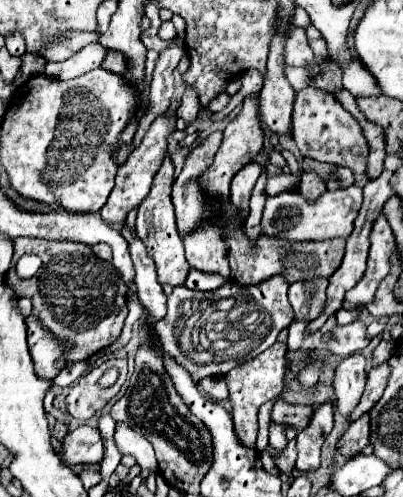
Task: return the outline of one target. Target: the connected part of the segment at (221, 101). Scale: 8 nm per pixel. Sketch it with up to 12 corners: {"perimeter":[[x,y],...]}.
{"perimeter":[[227,92],[214,98],[207,110],[211,113],[222,111],[229,104]]}

